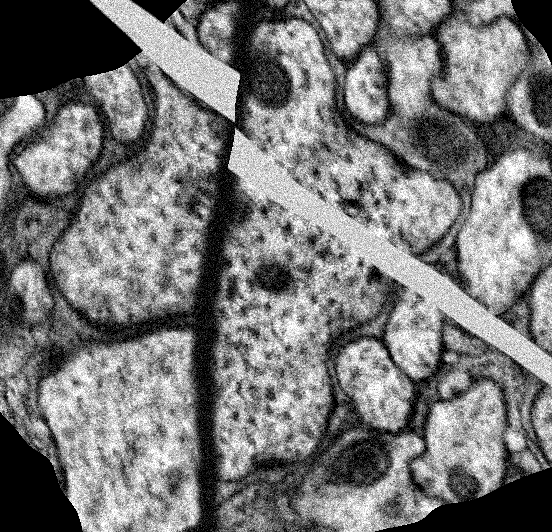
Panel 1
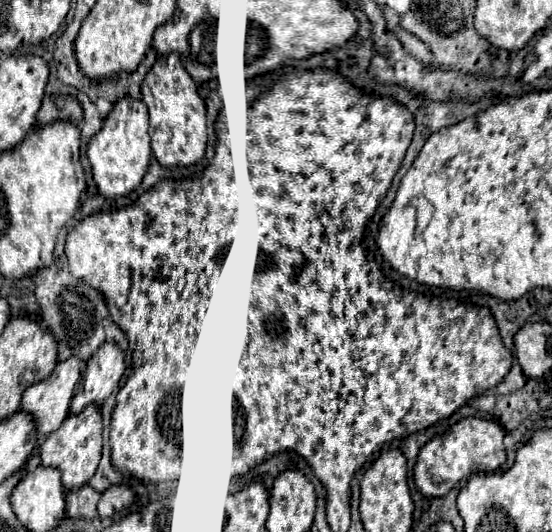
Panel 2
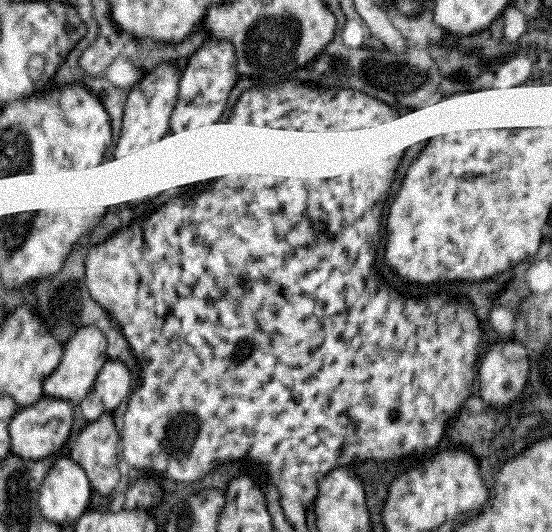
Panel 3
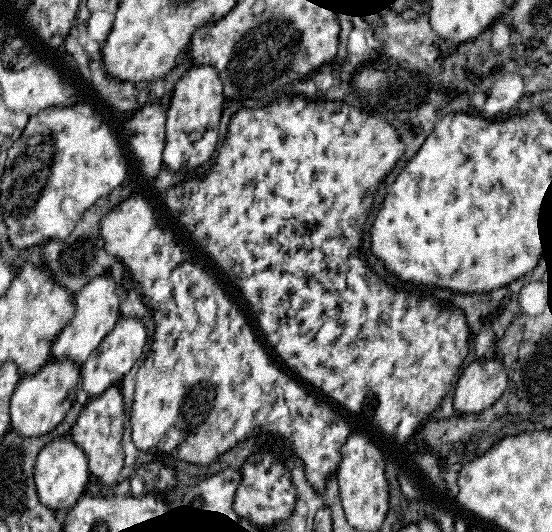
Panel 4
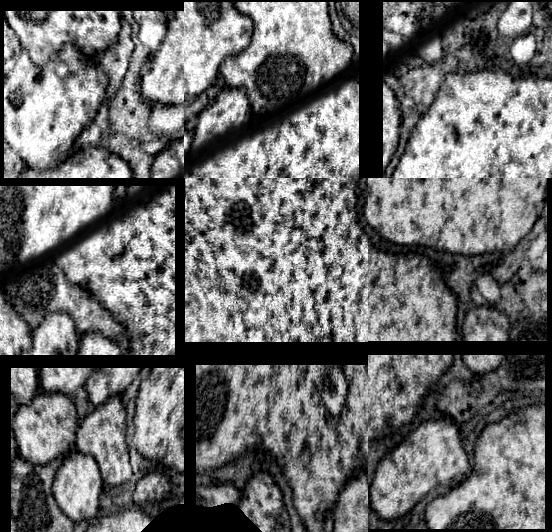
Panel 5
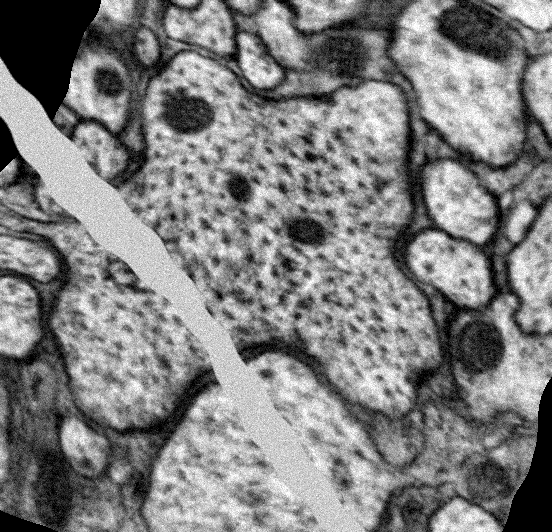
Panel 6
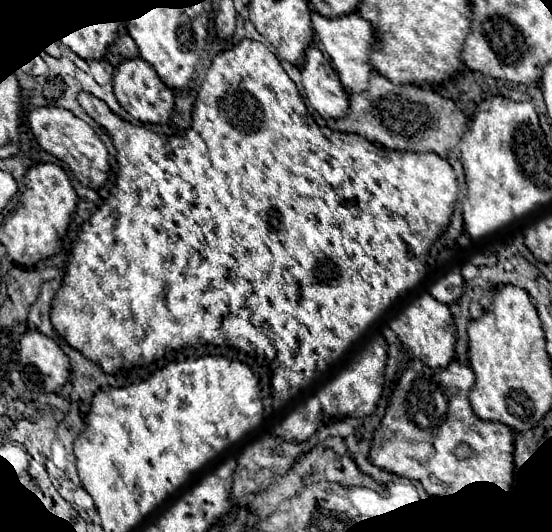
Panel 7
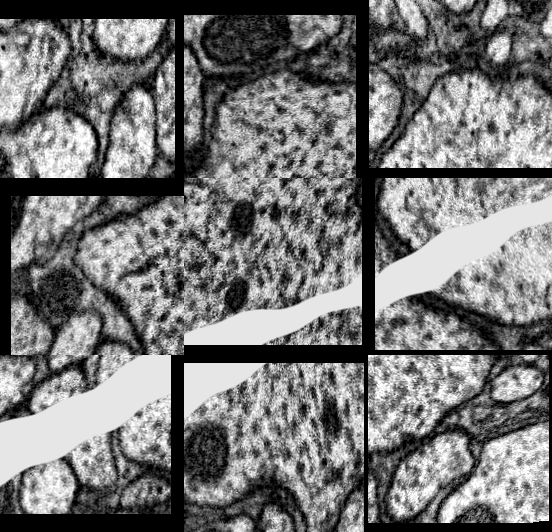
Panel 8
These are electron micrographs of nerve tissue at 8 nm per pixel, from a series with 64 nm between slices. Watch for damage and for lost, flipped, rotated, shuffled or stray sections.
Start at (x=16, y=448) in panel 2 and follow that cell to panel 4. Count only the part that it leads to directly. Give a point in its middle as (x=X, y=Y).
(x=40, y=403)

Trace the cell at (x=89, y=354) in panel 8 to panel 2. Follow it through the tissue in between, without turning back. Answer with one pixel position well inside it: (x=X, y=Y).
(x=50, y=399)

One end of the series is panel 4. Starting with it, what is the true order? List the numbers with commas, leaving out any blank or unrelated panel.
4, 3, 8, 5, 6, 1, 7, 2

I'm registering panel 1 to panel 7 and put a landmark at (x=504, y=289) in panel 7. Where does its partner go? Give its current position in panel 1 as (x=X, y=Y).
(x=481, y=378)

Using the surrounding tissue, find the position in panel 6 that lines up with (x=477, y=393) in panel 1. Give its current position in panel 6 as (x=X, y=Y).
(x=544, y=216)

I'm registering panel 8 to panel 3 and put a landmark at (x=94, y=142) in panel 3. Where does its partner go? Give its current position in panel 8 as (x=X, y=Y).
(x=79, y=162)

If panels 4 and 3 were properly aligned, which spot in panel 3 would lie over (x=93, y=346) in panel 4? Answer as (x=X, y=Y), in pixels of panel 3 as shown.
(x=85, y=382)

